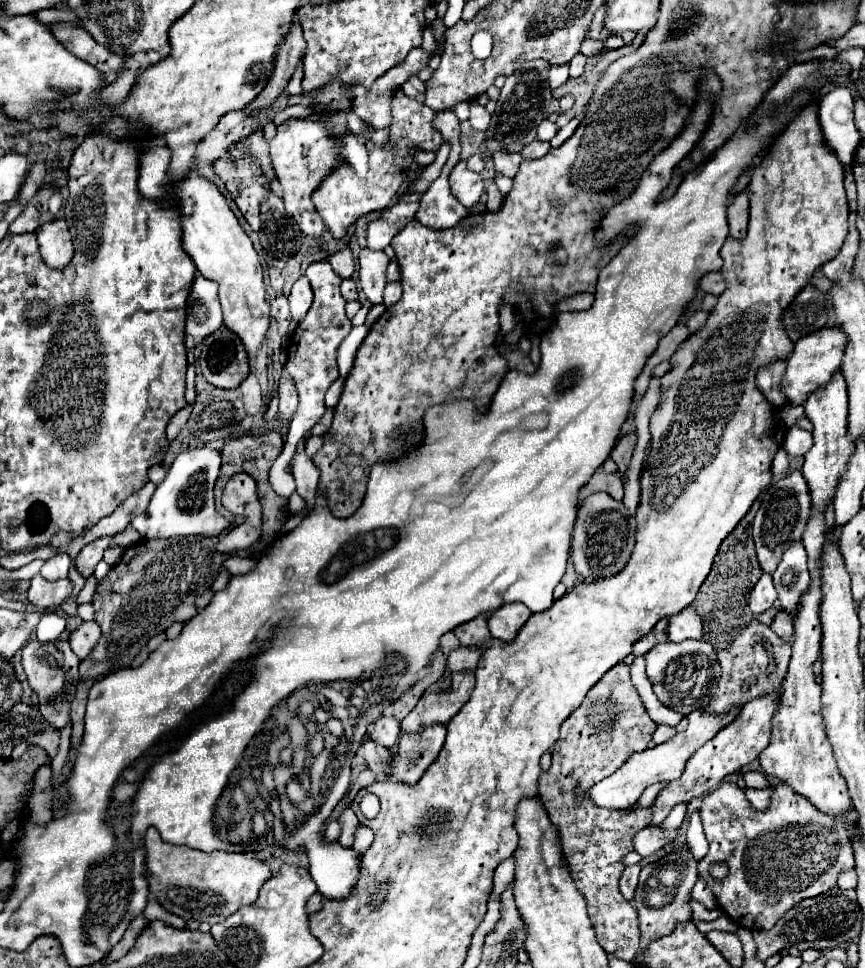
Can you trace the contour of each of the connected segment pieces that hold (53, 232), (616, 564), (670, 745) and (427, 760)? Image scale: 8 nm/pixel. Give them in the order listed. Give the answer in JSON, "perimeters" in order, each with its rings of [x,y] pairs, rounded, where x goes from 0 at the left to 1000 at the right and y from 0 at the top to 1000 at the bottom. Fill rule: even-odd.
{"perimeters":[[[[64,225],[43,238],[45,258],[57,277],[73,279],[84,267],[84,250],[73,225]]],[[[690,508],[681,510],[669,521],[660,558],[660,579],[667,593],[672,593],[676,599],[709,595],[725,583],[732,564],[734,564],[734,535],[727,533],[720,519],[709,517],[699,508]]],[[[847,731],[843,738],[838,740],[820,740],[810,733],[801,733],[794,744],[797,744],[797,750],[794,750],[794,756],[787,756],[787,758],[780,758],[776,764],[762,769],[762,771],[755,771],[755,773],[748,773],[743,777],[732,777],[720,789],[718,793],[711,795],[711,800],[697,804],[695,808],[686,810],[679,818],[674,818],[672,814],[665,814],[665,822],[667,824],[674,824],[674,826],[683,826],[683,831],[688,833],[697,833],[697,835],[725,835],[729,831],[734,831],[739,826],[739,822],[743,820],[743,816],[753,810],[760,810],[760,808],[773,808],[773,806],[780,806],[787,802],[790,793],[792,793],[792,787],[794,783],[806,775],[810,773],[817,764],[822,764],[836,750],[840,750],[850,740],[854,738],[854,731]]],[[[496,748],[487,756],[471,756],[461,760],[461,773],[452,783],[452,808],[482,810],[491,795],[505,785],[514,767],[514,748]]]]}

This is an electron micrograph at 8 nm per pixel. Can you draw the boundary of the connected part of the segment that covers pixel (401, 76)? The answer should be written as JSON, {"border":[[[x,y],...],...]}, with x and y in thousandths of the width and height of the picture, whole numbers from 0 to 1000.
{"border":[[[480,50],[473,54],[466,66],[459,66],[457,70],[452,70],[452,74],[443,76],[438,83],[434,83],[429,91],[410,89],[406,95],[408,116],[431,132],[447,132],[452,128],[450,118],[452,93],[464,89],[475,76],[482,76],[487,70],[491,70],[496,60],[498,56],[489,54],[487,50]]]}

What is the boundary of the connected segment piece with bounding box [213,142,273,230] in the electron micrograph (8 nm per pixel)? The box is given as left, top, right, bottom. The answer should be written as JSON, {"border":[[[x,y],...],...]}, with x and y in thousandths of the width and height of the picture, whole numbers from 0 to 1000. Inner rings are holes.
{"border":[[[276,147],[276,151],[267,151],[260,161],[255,161],[253,165],[249,165],[246,169],[249,180],[255,186],[262,186],[262,198],[267,200],[267,205],[272,207],[274,215],[279,217],[279,221],[283,223],[283,227],[290,231],[290,236],[299,236],[299,211],[309,205],[309,198],[316,198],[316,186],[304,178],[302,169],[295,165],[295,161],[286,155],[283,147]],[[276,157],[276,159],[274,159]]]}

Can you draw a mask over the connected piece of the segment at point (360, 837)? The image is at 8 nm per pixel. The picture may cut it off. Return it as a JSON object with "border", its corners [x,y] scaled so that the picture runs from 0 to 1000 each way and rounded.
{"border":[[[415,853],[413,855],[413,860],[410,860],[410,872],[413,874],[408,874],[408,878],[413,880],[413,882],[420,882],[427,874],[424,872],[429,872],[429,868],[431,868],[431,860],[424,855],[424,853]]]}

